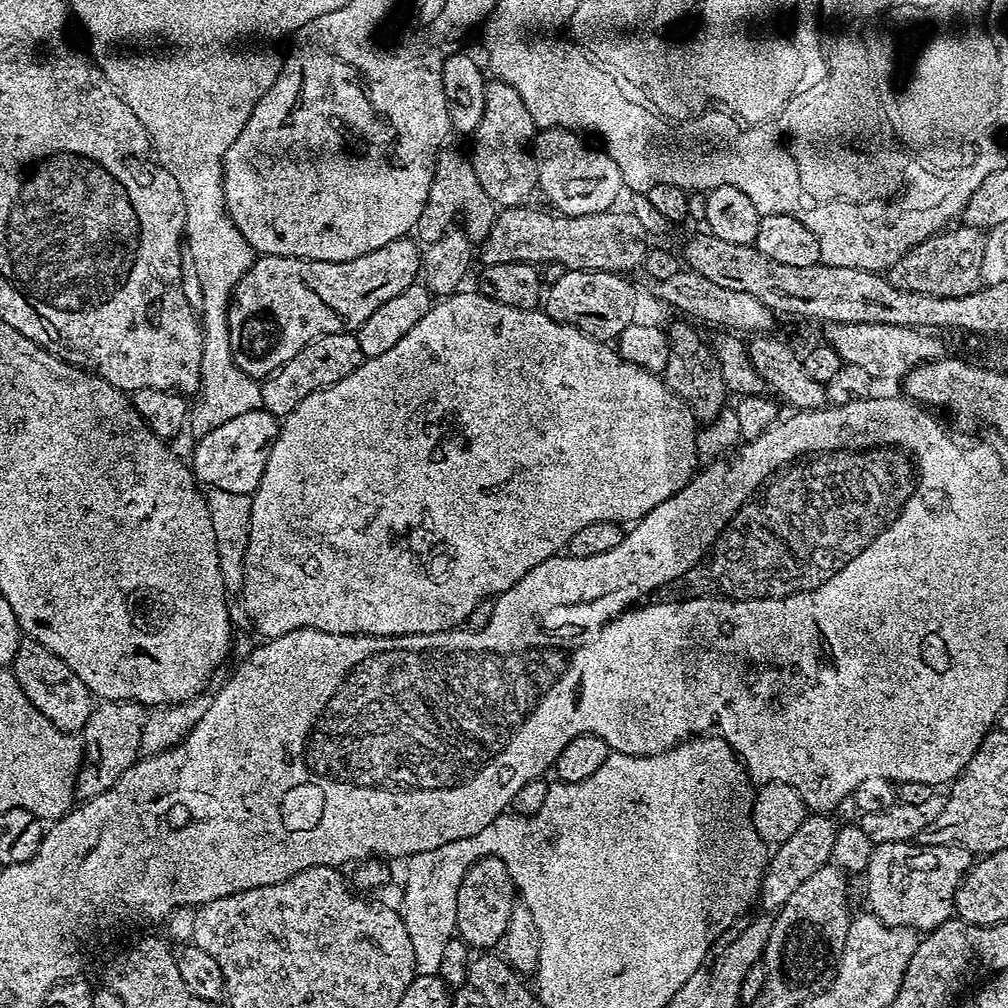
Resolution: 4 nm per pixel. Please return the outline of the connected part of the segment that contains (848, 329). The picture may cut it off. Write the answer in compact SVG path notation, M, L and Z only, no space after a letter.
M834 324L836 344L832 348L838 350L844 363L862 366L873 381L899 381L907 375L911 368L925 364L931 360L939 360L945 355L946 349L940 340L935 340L933 333L906 326L890 326L889 324Z

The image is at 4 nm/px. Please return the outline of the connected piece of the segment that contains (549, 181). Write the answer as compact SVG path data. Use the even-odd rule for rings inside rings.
M546 128L537 131L534 141L534 155L536 157L536 179L539 191L553 204L561 216L581 216L582 214L598 214L607 212L622 193L624 179L618 170L618 162L610 158L610 154L599 147L588 148L585 137L579 131L570 128Z

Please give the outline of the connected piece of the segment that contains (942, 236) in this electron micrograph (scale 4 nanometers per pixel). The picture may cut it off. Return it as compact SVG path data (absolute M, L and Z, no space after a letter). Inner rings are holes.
M965 223L959 227L933 231L920 244L915 244L909 252L902 254L902 258L898 258L898 262L894 262L894 266L888 268L888 281L898 286L898 290L914 290L918 294L950 298L965 296L980 289L982 258L986 251L985 233Z

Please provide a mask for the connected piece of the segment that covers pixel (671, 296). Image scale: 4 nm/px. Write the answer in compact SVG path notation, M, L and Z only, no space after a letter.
M681 270L674 278L662 278L655 281L656 296L665 300L672 308L685 312L693 321L701 320L704 324L713 324L716 330L731 330L737 334L768 334L773 331L777 317L758 302L758 298L739 290L730 290L727 286L718 286L710 282L710 278L702 278L702 274L691 270Z

